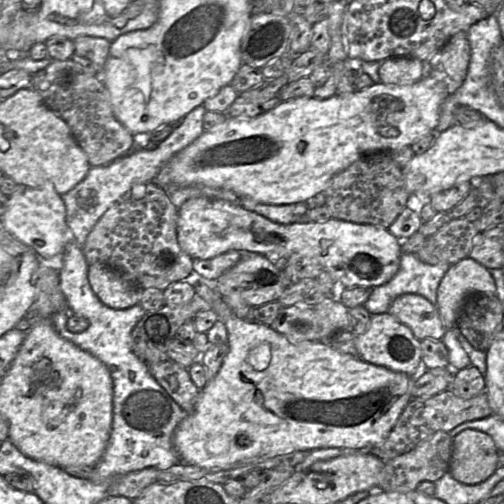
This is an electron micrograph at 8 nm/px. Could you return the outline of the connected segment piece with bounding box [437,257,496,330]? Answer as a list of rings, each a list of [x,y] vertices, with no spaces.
[[[470,257],[452,264],[437,289],[437,310],[446,330],[456,327],[465,301],[478,293],[496,295],[490,271]]]

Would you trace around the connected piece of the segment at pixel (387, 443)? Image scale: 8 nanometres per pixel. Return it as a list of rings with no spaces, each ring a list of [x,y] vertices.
[[[449,388],[428,398],[412,398],[384,442],[372,447],[369,452],[388,461],[411,451],[418,443],[437,431],[449,433],[464,422],[484,418],[492,413],[486,392],[473,398],[463,399]]]

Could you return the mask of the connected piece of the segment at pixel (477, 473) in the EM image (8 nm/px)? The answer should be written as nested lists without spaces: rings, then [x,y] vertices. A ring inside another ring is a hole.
[[[465,429],[453,437],[449,471],[459,482],[474,485],[498,467],[498,449],[487,433]]]

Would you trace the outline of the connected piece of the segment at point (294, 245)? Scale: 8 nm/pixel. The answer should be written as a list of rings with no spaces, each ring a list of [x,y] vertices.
[[[191,198],[178,209],[177,240],[192,259],[209,259],[224,252],[277,253],[288,258],[292,253],[316,258],[322,268],[344,288],[373,288],[388,282],[398,271],[401,241],[387,229],[337,218],[324,222],[273,222],[238,203],[222,199]]]

